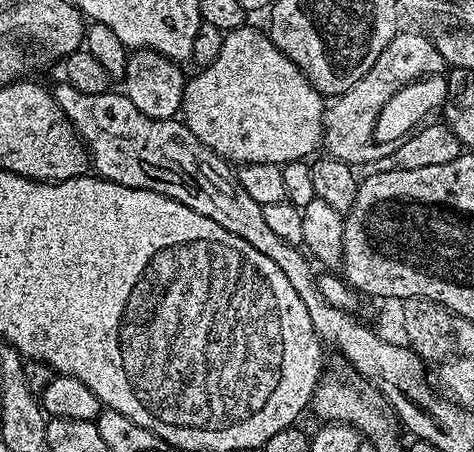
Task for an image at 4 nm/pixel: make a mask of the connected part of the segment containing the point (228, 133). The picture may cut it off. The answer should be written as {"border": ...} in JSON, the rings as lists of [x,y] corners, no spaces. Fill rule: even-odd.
{"border":[[[245,26],[225,35],[224,45],[218,54],[218,58],[214,58],[214,62],[210,62],[210,66],[197,71],[195,73],[197,76],[193,80],[191,77],[184,85],[184,101],[180,107],[182,123],[191,130],[194,138],[198,138],[198,142],[202,142],[207,148],[217,152],[223,160],[227,160],[236,166],[241,164],[279,164],[284,166],[294,163],[295,160],[305,159],[304,161],[307,161],[313,155],[311,152],[316,147],[321,147],[324,139],[325,97],[321,96],[320,91],[310,83],[307,76],[304,75],[304,71],[294,62],[290,62],[290,58],[286,58],[286,54],[282,54],[282,50],[278,50],[278,46],[274,46],[271,36],[265,34],[261,29],[260,32],[256,28]]]}

